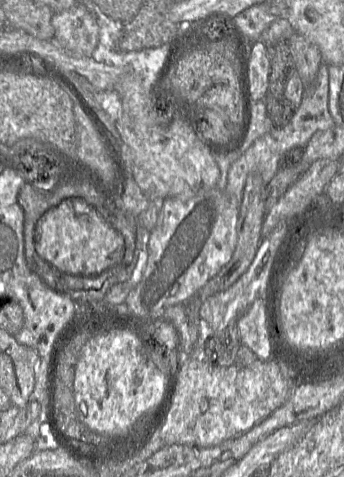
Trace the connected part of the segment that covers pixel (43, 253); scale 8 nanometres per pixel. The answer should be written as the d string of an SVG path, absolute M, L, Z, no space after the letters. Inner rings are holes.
M66 198L38 221L35 249L45 262L63 273L93 276L120 264L125 244L119 233L92 206L80 198Z

